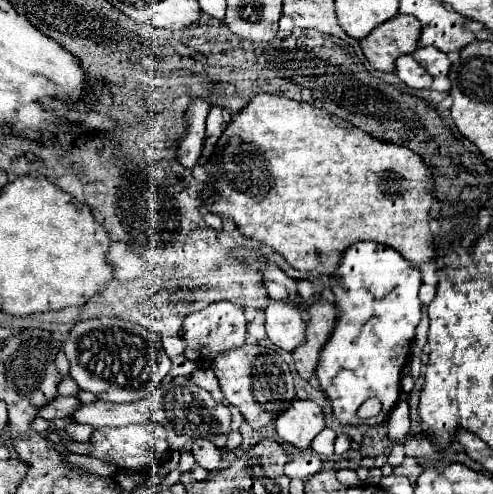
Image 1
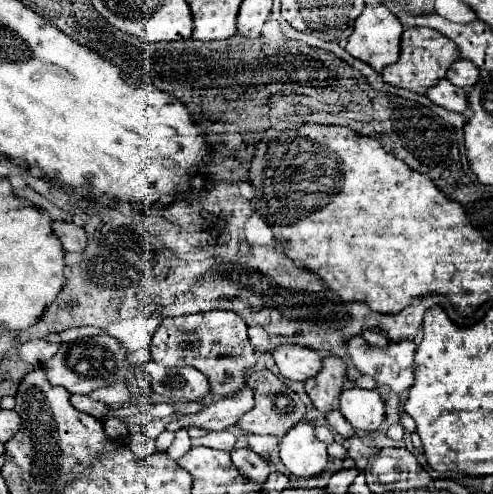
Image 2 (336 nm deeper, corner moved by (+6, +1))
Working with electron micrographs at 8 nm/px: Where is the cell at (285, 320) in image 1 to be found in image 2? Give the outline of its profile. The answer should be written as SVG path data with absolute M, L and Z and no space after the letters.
M280 345L270 353L286 379L306 381L320 371L322 353L302 345Z

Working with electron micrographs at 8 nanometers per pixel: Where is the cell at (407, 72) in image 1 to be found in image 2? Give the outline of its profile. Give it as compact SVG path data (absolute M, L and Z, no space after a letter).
M448 79L444 81L438 81L438 85L432 85L428 89L428 99L432 99L436 105L444 107L444 109L450 109L450 111L458 111L462 113L468 105L468 99L466 99L466 91L464 89L458 89L456 85L452 85Z

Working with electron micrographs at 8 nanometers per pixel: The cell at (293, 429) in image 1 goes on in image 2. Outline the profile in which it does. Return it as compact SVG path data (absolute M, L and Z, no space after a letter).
M300 421L280 441L280 459L296 477L320 475L328 463L326 445L316 437L314 425Z

